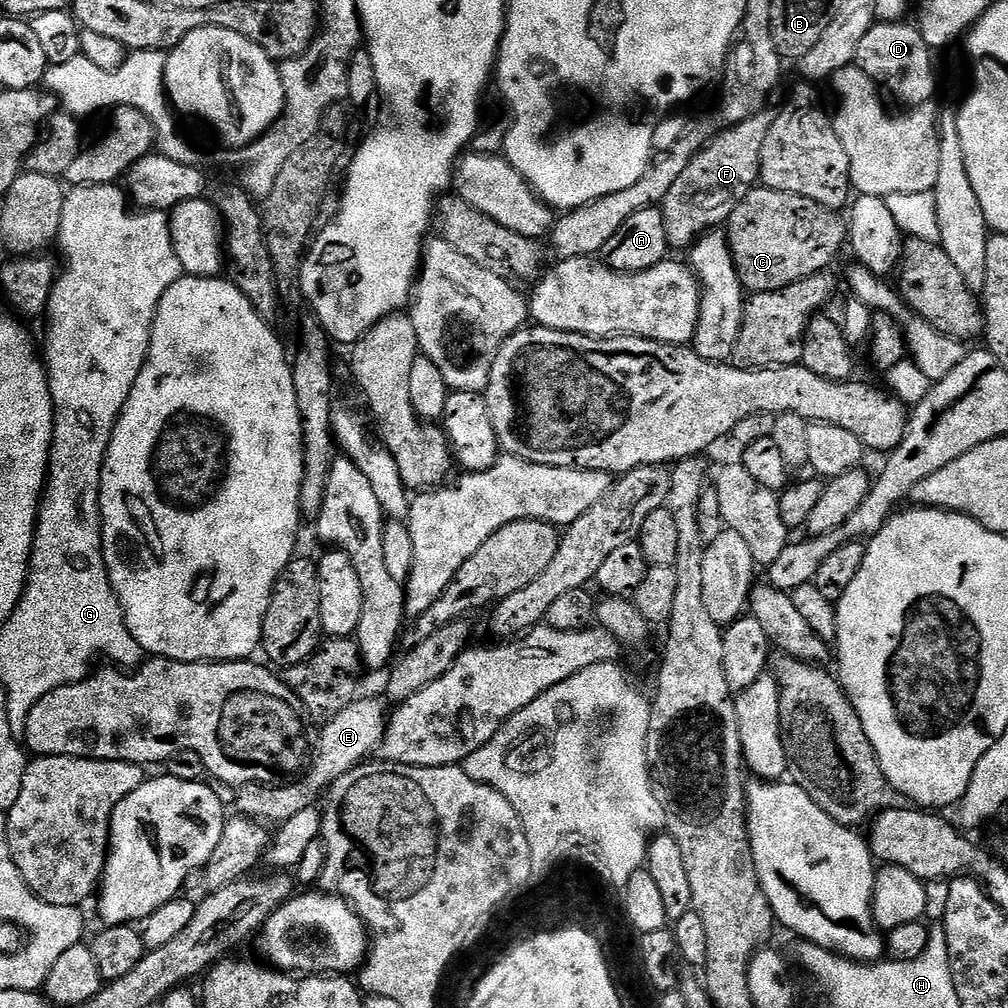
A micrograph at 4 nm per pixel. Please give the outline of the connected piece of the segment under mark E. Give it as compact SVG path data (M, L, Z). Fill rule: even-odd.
M357 698L350 706L346 706L346 710L342 710L342 714L334 714L334 718L323 721L321 728L324 729L321 730L317 740L315 737L310 767L303 773L305 776L301 784L292 784L296 782L284 782L288 784L281 783L279 786L247 784L245 788L235 793L235 811L250 820L263 822L268 826L279 826L294 818L294 814L313 807L321 799L322 794L327 793L335 780L342 778L350 770L359 768L371 757L368 756L371 752L375 753L379 749L384 731L388 729L390 715L389 709L384 709L385 701L381 700Z

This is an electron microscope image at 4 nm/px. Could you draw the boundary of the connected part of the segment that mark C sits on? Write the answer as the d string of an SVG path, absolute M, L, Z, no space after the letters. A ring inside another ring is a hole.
M757 186L734 206L726 225L728 245L734 258L734 266L738 270L740 285L745 293L777 292L794 282L802 282L802 278L810 278L814 274L831 269L832 259L846 244L846 224L840 220L835 211L810 198L802 198L802 194L786 194L782 190Z

